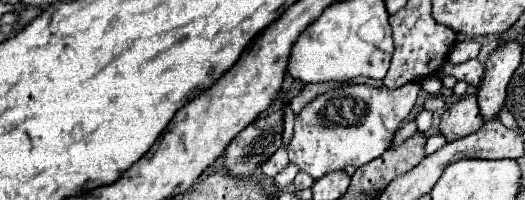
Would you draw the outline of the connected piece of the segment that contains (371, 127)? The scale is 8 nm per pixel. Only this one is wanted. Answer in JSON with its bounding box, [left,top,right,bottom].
[287,82,419,180]

